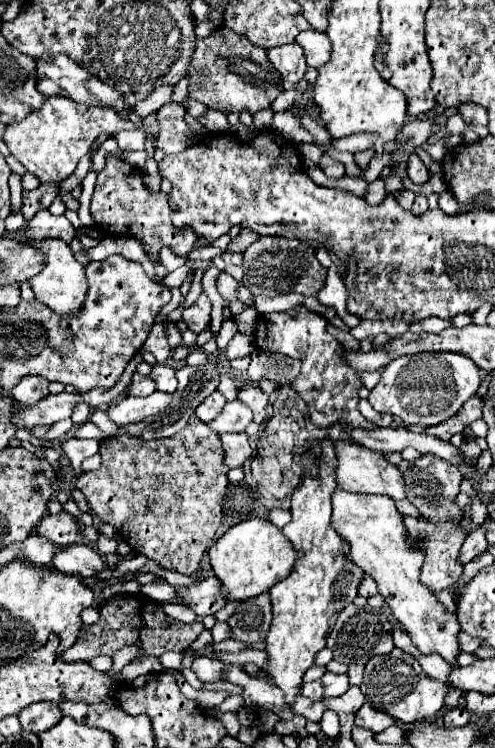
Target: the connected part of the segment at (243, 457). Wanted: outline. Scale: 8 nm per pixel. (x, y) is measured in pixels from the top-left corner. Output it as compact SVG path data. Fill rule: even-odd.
M225 433L221 435L223 453L225 453L225 465L227 467L241 467L251 457L251 445L249 437L245 433Z

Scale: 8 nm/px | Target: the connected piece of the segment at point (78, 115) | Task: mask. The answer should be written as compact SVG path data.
M47 97L47 103L43 103L35 115L9 123L3 133L3 141L25 171L33 173L43 183L61 183L75 171L79 159L91 149L99 135L111 135L125 127L133 129L135 125L119 119L111 107L83 107L83 103L75 103L73 99Z

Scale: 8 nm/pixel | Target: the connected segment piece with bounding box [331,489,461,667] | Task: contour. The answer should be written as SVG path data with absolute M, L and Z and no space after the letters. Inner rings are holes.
M337 489L333 495L333 517L331 527L349 543L347 559L359 565L367 575L379 585L379 593L391 607L397 621L409 633L415 647L423 653L439 653L447 663L457 667L457 633L459 619L455 613L445 611L437 597L419 583L419 573L423 565L423 553L407 543L407 531L403 525L403 515L397 511L395 503L383 495L357 495Z

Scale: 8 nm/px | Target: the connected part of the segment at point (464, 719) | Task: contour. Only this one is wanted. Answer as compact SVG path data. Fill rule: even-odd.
M463 707L449 709L443 717L443 725L447 725L447 727L463 727L467 723L469 723L469 711Z

